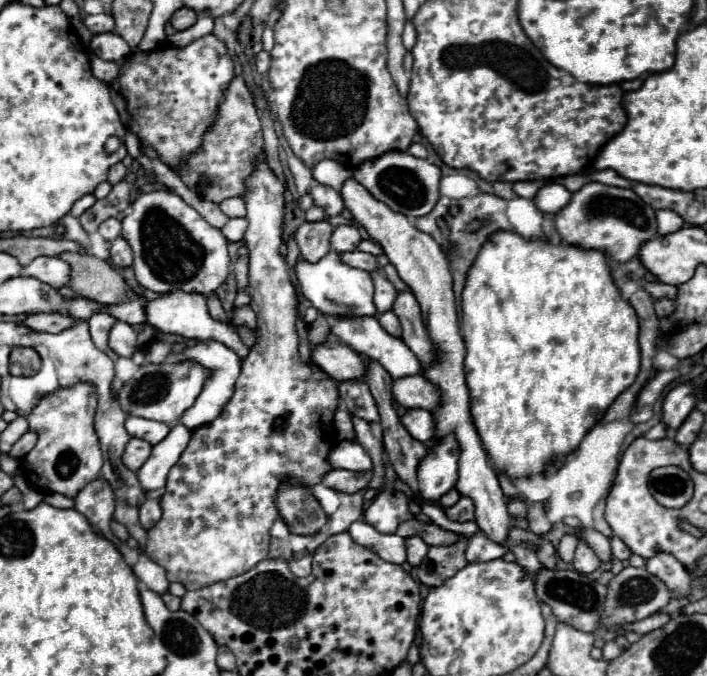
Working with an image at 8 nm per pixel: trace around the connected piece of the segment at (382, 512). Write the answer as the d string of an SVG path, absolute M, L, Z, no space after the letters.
M381 492L375 496L375 500L369 504L369 508L363 514L365 522L375 526L379 532L395 534L397 526L409 518L413 518L409 510L409 498L405 494L393 494L393 492Z

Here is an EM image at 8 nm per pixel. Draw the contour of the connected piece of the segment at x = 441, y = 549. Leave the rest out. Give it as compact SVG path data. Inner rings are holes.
M467 538L459 540L453 546L435 546L429 548L427 556L423 562L417 566L417 578L429 586L441 586L447 578L455 576L467 562L465 562L465 548L467 548Z

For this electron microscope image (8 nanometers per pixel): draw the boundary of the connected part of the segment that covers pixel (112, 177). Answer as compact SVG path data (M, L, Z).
M117 162L117 164L113 164L113 166L109 168L107 182L109 182L111 186L115 186L115 184L117 184L117 182L121 182L125 176L127 176L127 168L125 168L121 162Z

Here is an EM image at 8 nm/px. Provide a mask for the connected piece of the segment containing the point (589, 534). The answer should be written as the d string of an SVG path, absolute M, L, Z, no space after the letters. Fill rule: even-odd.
M581 530L579 536L595 550L595 554L597 554L603 562L611 562L611 560L613 560L611 542L609 542L609 538L605 538L601 532L597 532L597 530Z

